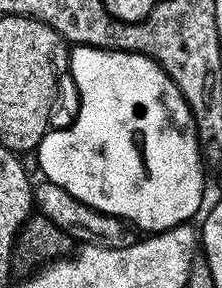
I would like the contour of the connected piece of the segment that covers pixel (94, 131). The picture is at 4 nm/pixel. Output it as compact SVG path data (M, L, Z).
M80 45L70 50L67 71L73 74L81 104L70 127L50 129L37 146L35 158L45 174L42 176L88 207L124 219L141 233L188 224L205 195L206 168L197 142L197 122L171 77L155 60L137 51L104 51Z

